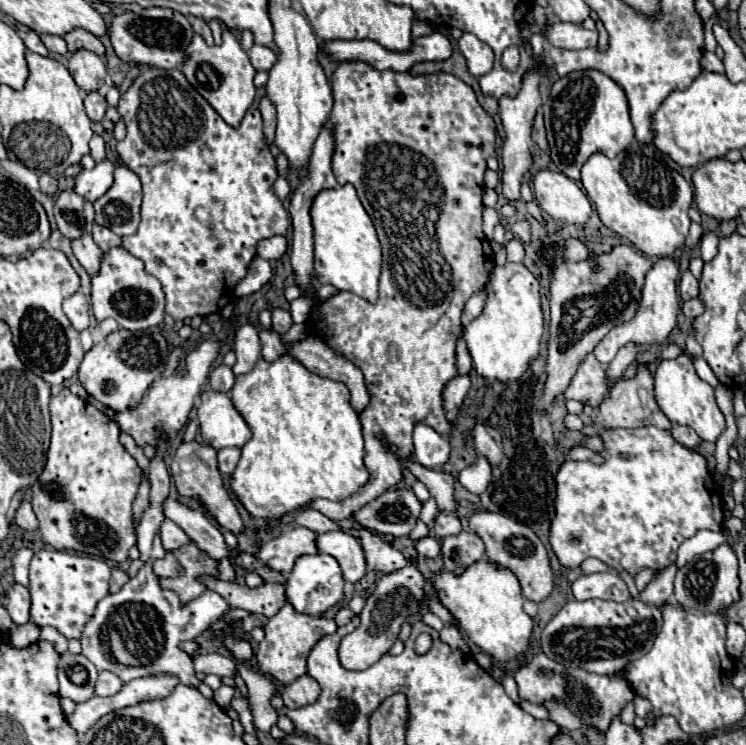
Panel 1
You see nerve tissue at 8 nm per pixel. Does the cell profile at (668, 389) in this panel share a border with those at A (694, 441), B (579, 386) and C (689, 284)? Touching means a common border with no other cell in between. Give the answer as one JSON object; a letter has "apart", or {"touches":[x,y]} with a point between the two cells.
{"A":{"touches":[691,428]},"B":"apart","C":"apart"}

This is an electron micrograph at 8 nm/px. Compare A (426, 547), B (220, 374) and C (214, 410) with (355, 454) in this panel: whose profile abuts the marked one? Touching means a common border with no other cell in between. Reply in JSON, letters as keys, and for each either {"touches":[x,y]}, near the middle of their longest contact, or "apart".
{"A":"apart","B":{"touches":[233,384]},"C":{"touches":[243,418]}}

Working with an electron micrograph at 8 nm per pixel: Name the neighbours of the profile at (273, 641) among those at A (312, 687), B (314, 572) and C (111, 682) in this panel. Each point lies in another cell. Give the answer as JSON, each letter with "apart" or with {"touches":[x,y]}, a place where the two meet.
{"A":{"touches":[293,680]},"B":{"touches":[301,613]},"C":"apart"}

